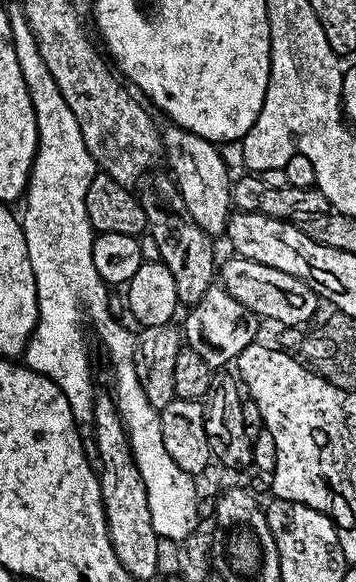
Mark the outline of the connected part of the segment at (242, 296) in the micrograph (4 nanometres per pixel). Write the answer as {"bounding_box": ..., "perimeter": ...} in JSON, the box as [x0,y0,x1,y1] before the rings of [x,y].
{"bounding_box":[219,255,319,326],"perimeter":[[[229,255],[225,262],[220,262],[219,277],[224,288],[232,293],[233,298],[243,307],[247,307],[258,319],[265,317],[269,321],[278,321],[281,325],[308,326],[319,306],[319,295],[303,279],[287,275],[287,271],[278,271],[276,267],[266,267],[264,263],[255,263],[246,257]]]}

